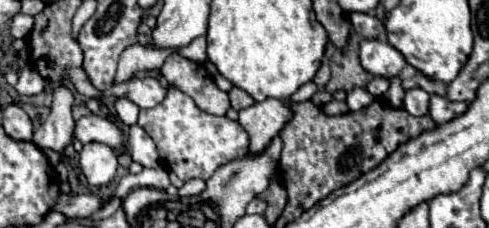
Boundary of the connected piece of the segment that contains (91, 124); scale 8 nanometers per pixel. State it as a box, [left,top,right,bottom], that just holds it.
[75,114,127,154]

